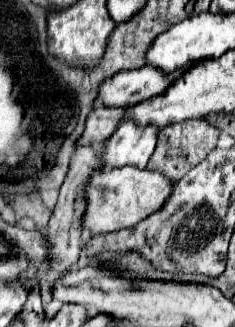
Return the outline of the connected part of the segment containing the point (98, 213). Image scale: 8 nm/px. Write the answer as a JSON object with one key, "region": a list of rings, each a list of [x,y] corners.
{"region":[[[132,166],[116,168],[116,170],[96,170],[90,174],[86,186],[84,186],[84,216],[82,216],[82,228],[90,230],[92,236],[114,232],[120,228],[136,226],[142,216],[148,216],[148,212],[156,212],[160,204],[168,198],[168,192],[172,190],[170,180],[164,178],[160,172],[140,170]]]}

